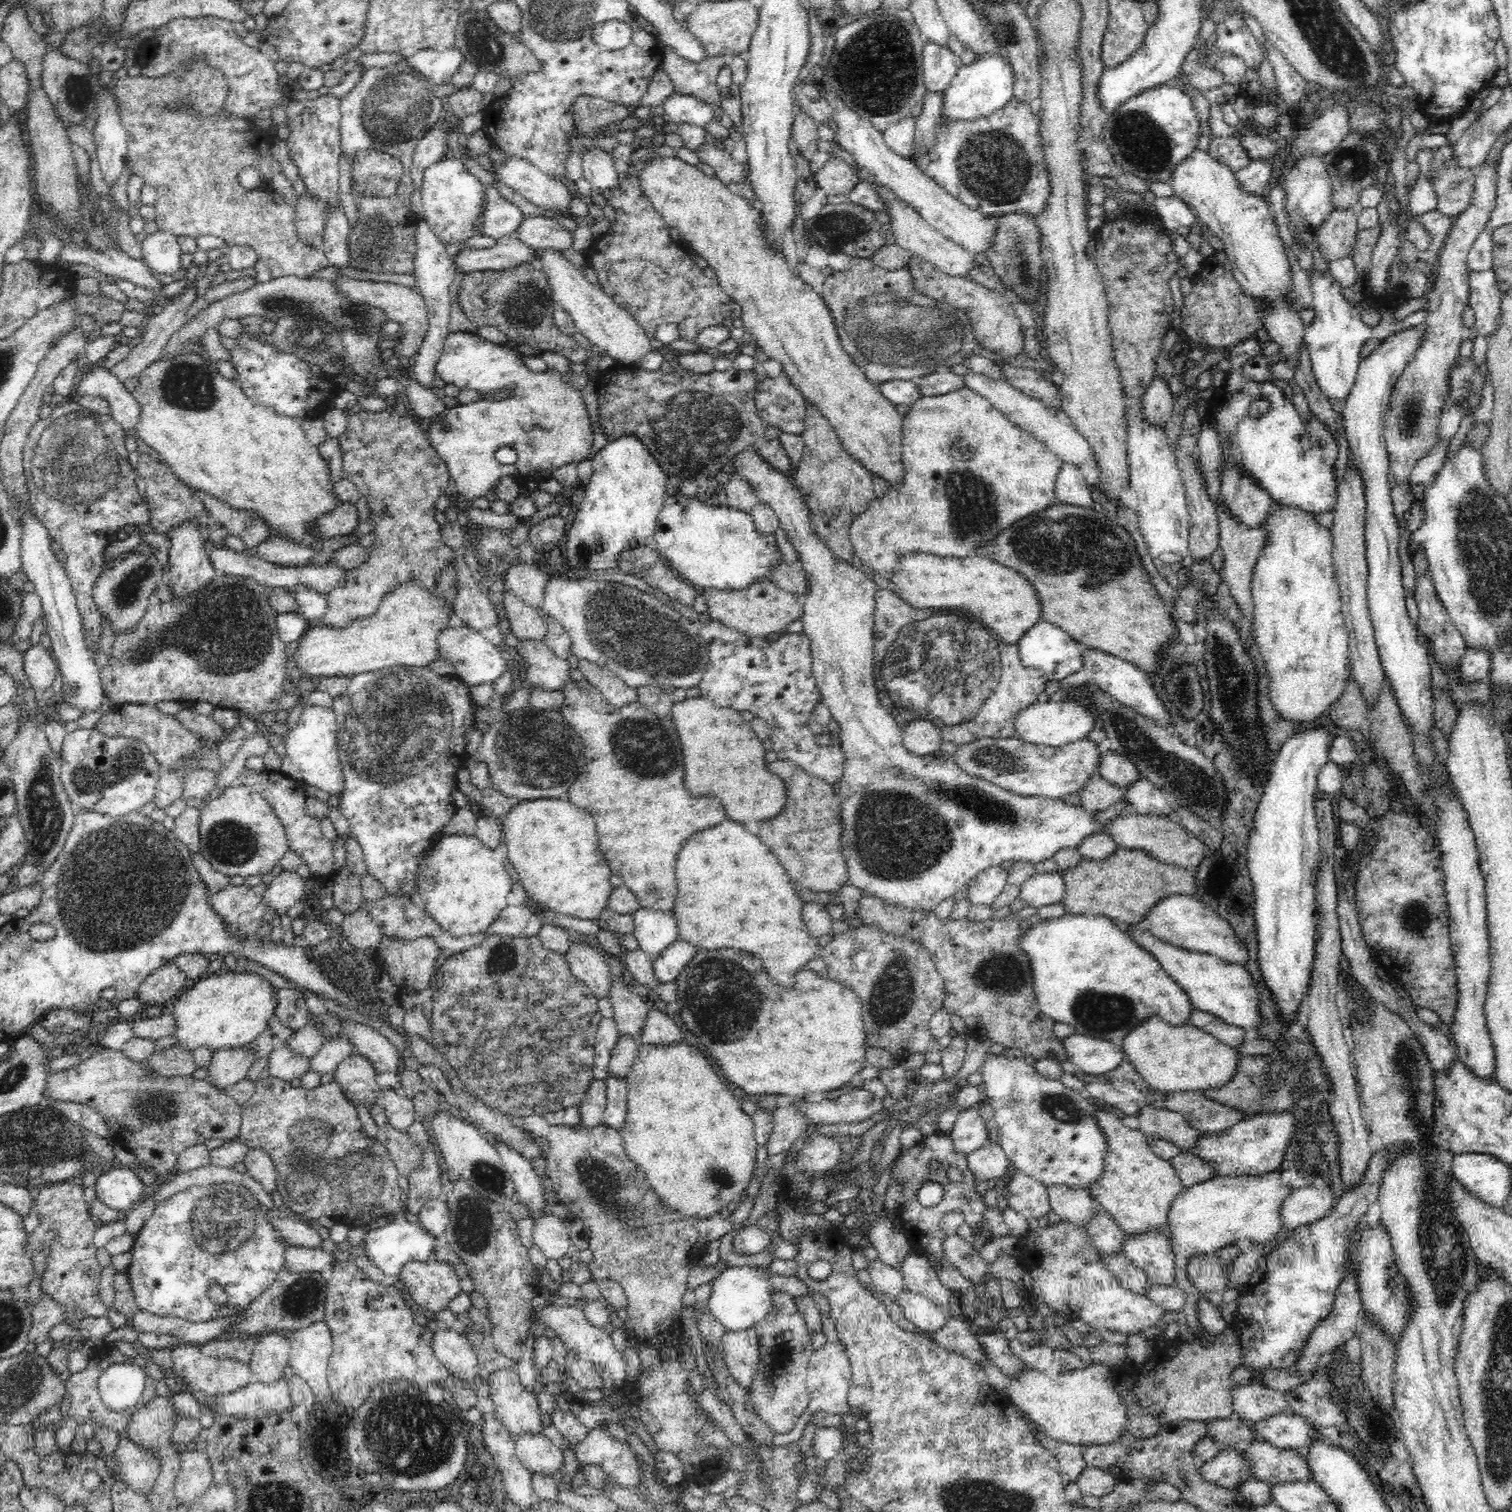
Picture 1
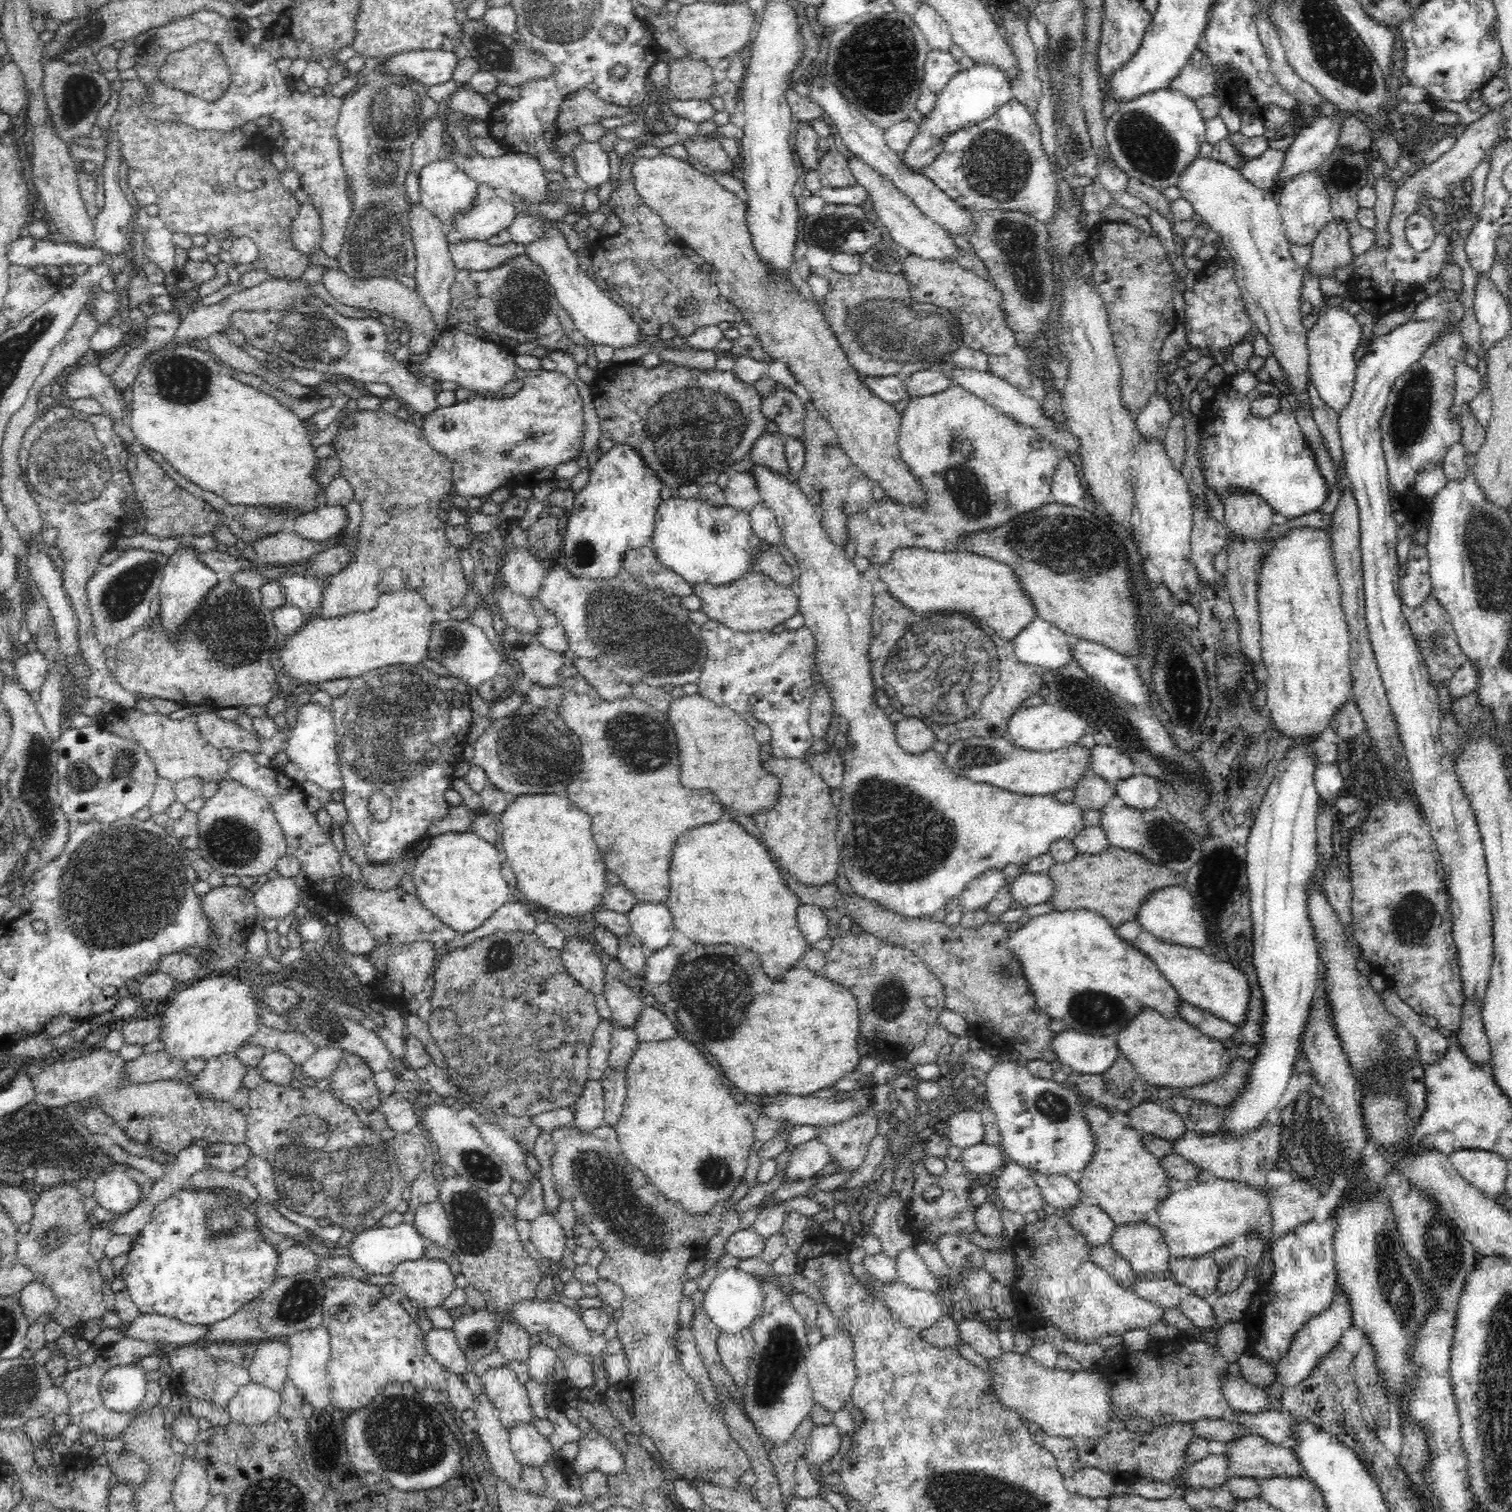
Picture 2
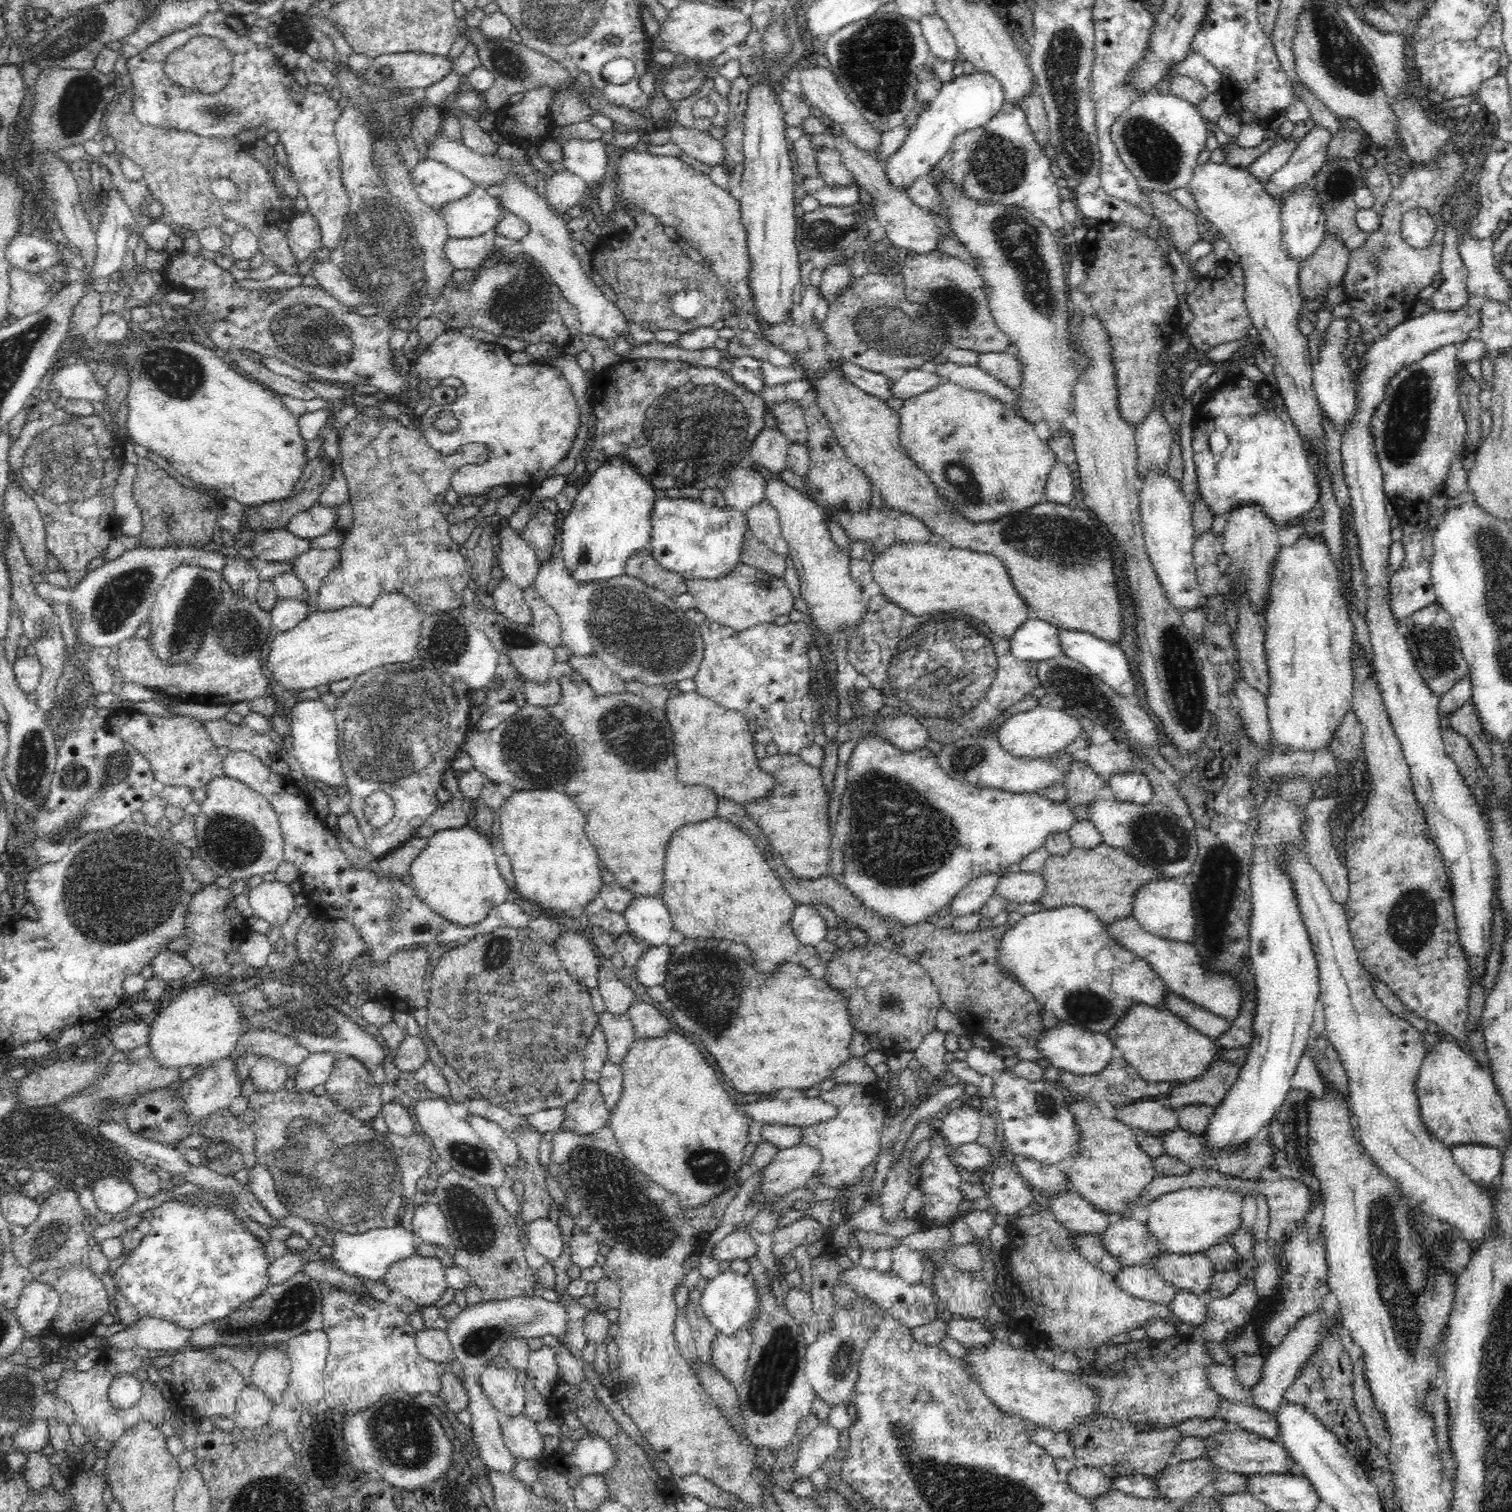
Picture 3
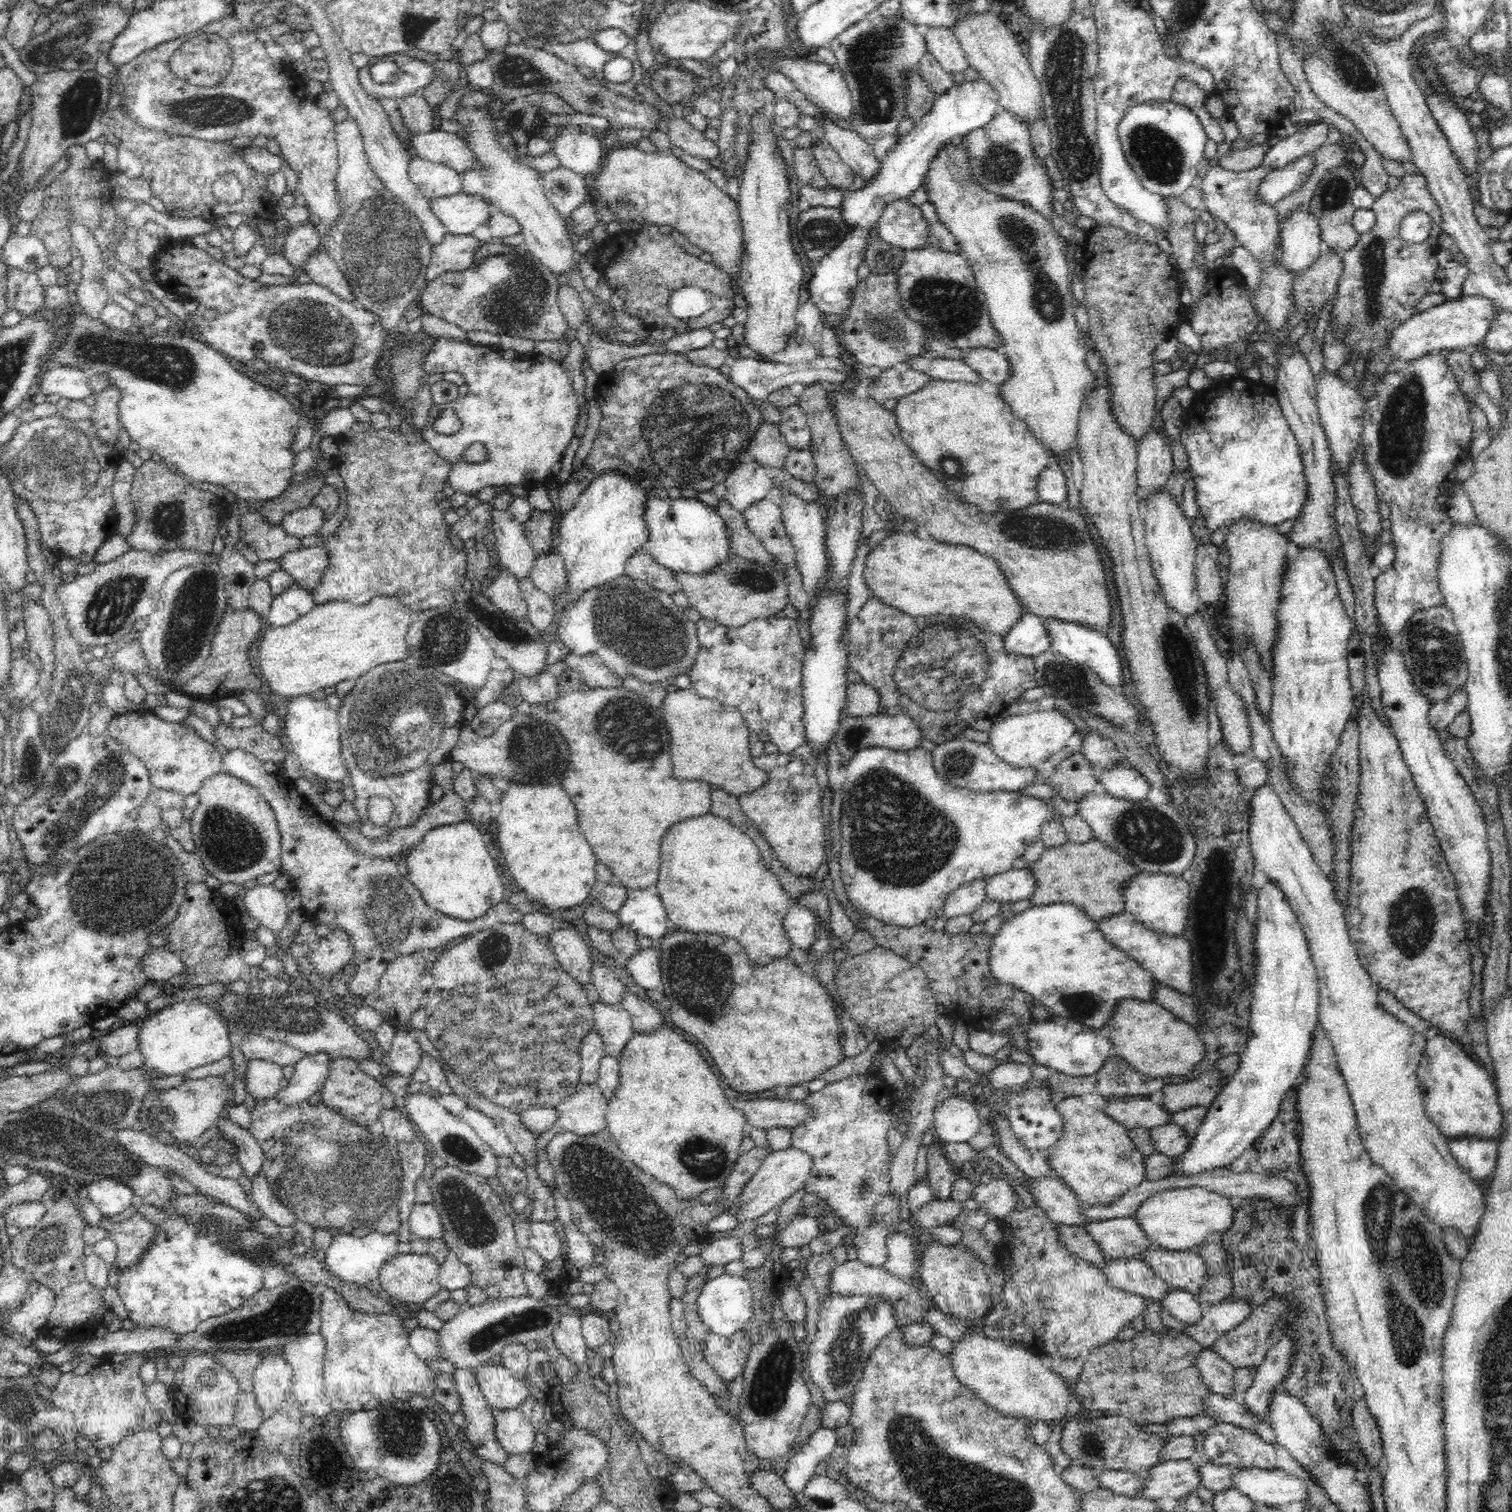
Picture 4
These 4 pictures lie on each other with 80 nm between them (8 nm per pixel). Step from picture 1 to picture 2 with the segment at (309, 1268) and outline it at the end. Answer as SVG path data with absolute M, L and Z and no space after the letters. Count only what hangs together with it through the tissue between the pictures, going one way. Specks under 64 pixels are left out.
M300 1244L285 1245L279 1254L279 1264L276 1265L275 1276L294 1276L294 1274L312 1271L318 1265L317 1255L308 1247Z

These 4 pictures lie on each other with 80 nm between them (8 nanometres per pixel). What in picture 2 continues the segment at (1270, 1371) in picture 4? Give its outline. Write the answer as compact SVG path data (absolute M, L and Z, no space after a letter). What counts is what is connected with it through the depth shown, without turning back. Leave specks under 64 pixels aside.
M1337 1288L1333 1294L1333 1301L1330 1306L1323 1310L1318 1316L1312 1317L1298 1333L1295 1334L1294 1341L1290 1342L1290 1348L1284 1354L1282 1360L1276 1361L1275 1365L1275 1383L1265 1386L1265 1391L1270 1397L1270 1400L1281 1400L1283 1391L1300 1384L1304 1379L1310 1376L1313 1368L1318 1364L1318 1361L1328 1352L1331 1351L1336 1343L1340 1343L1342 1332L1345 1332L1353 1326L1351 1311L1351 1302L1349 1298Z

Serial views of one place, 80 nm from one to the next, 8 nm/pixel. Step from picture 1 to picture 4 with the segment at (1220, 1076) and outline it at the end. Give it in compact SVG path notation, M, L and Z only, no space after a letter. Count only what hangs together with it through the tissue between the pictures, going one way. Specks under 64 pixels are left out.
M1128 999L1116 1006L1116 1014L1105 1027L1117 1054L1136 1070L1152 1078L1192 1077L1206 1054L1206 1046L1197 1029L1177 1018L1157 1002Z

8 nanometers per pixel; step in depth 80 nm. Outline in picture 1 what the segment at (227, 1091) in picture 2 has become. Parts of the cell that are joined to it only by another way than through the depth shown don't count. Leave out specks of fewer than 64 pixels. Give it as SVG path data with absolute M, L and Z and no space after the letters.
M248 1045L213 1051L211 1062L207 1066L208 1078L212 1079L212 1084L220 1088L220 1091L227 1092L246 1077L255 1060Z

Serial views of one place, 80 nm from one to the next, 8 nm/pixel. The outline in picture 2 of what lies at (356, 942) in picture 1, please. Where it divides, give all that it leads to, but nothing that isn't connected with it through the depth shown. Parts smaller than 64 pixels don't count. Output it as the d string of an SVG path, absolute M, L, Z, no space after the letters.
M343 914L337 922L340 946L348 954L366 955L376 946L372 933L353 914Z

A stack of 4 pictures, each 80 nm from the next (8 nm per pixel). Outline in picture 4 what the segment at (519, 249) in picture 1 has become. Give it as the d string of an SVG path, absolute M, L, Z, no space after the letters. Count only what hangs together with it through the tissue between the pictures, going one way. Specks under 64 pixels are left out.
M446 233L442 241L431 247L428 280L435 280L447 272L461 274L468 270L474 264L474 253L478 245L483 242L473 235Z

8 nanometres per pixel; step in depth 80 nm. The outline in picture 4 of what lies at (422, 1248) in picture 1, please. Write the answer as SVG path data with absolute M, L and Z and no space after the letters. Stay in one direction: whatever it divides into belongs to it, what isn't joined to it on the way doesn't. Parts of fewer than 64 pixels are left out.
M372 1232L363 1238L356 1238L348 1234L340 1234L333 1238L330 1246L320 1255L326 1270L330 1274L339 1276L340 1282L343 1284L359 1284L359 1286L367 1286L372 1280L378 1278L380 1269L383 1268L385 1262L394 1257L395 1254L407 1251L407 1245L399 1241L398 1232L380 1234L380 1232Z

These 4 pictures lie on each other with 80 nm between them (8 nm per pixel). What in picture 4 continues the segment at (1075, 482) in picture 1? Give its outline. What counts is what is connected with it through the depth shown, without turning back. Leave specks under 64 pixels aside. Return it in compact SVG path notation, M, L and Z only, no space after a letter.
M1054 456L1040 474L1040 484L1036 491L1038 491L1038 501L1058 506L1064 506L1064 502L1068 502L1065 468L1059 466Z

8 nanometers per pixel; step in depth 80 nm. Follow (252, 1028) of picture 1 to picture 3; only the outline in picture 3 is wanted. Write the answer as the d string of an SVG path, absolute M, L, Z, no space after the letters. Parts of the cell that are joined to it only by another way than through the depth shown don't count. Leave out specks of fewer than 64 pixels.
M216 984L185 986L186 992L176 996L166 1008L160 1008L150 1017L148 1034L149 1056L155 1058L164 1068L206 1065L217 1059L228 1058L244 1036L240 1006L232 1004L230 994L222 994Z

